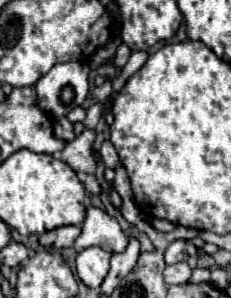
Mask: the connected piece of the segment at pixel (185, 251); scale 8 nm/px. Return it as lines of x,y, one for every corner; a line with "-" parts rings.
178,239
178,241
172,241
164,253
164,259
168,265
172,263
180,263
180,261
186,261
188,257
196,257
198,255
198,247
192,245
190,241
186,239

